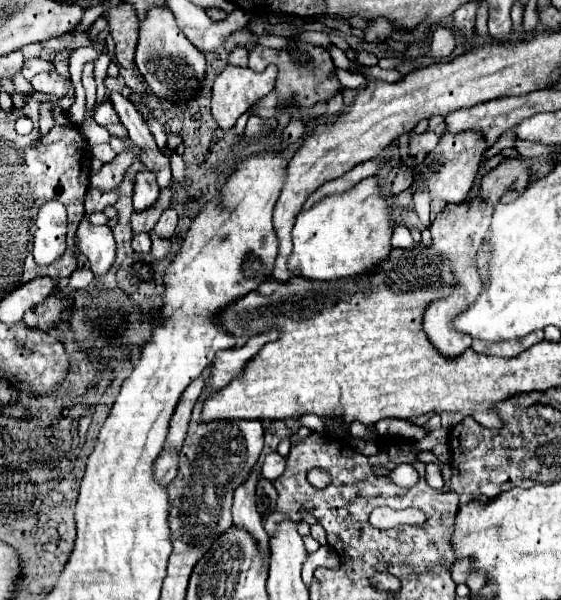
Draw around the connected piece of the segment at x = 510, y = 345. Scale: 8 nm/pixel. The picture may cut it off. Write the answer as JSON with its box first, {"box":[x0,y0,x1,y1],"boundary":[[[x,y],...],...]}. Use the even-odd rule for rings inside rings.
{"box":[473,331,543,357],"boundary":[[[533,331],[529,333],[527,337],[519,339],[519,341],[497,341],[497,343],[487,343],[487,341],[479,341],[475,339],[473,341],[473,349],[477,353],[483,353],[483,355],[501,355],[501,357],[511,357],[511,355],[519,355],[521,351],[529,349],[531,345],[543,341],[543,331]]]}

